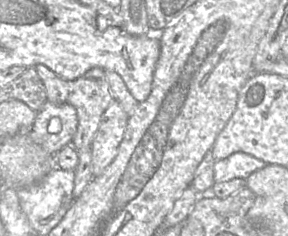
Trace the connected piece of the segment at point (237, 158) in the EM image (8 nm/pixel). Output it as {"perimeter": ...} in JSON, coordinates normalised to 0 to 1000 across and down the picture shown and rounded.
{"perimeter":[[[823,644],[743,691],[743,767],[785,771],[813,754],[854,758],[878,729],[924,708],[917,682],[865,653]]]}

